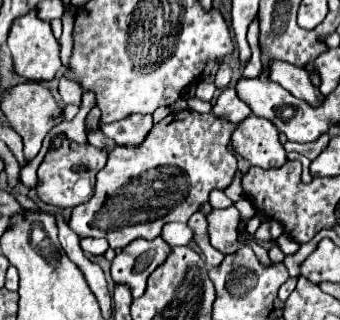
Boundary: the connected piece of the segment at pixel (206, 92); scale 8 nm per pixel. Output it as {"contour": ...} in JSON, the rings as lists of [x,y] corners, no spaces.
{"contour":[[[202,82],[202,84],[198,84],[198,88],[196,88],[196,98],[198,98],[198,100],[204,100],[204,102],[210,102],[212,96],[214,96],[214,92],[216,92],[216,86],[214,86],[214,84]]]}

